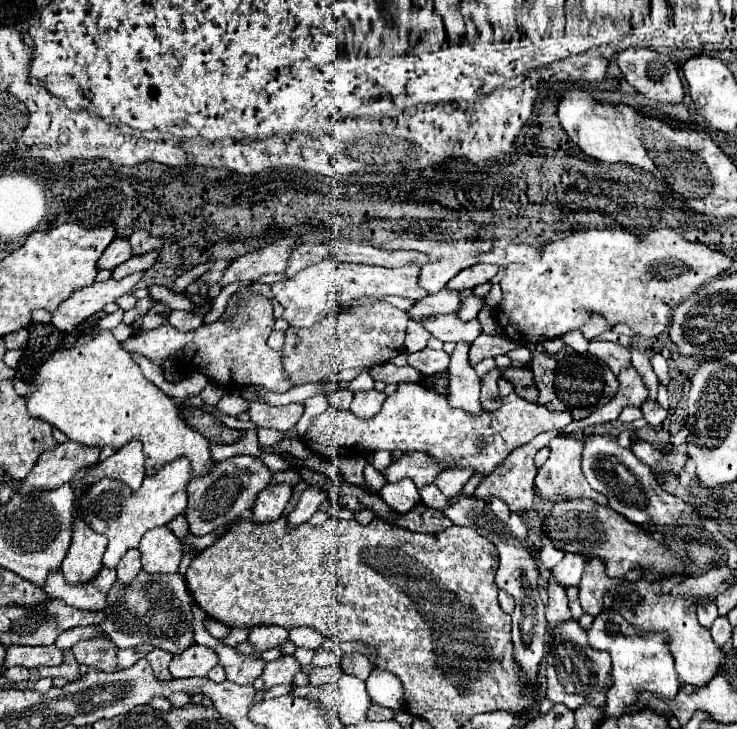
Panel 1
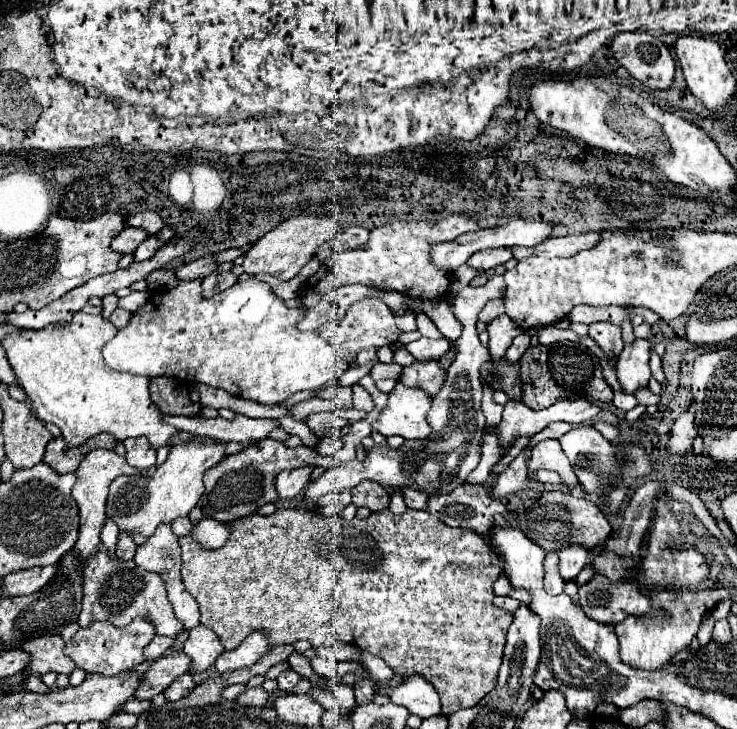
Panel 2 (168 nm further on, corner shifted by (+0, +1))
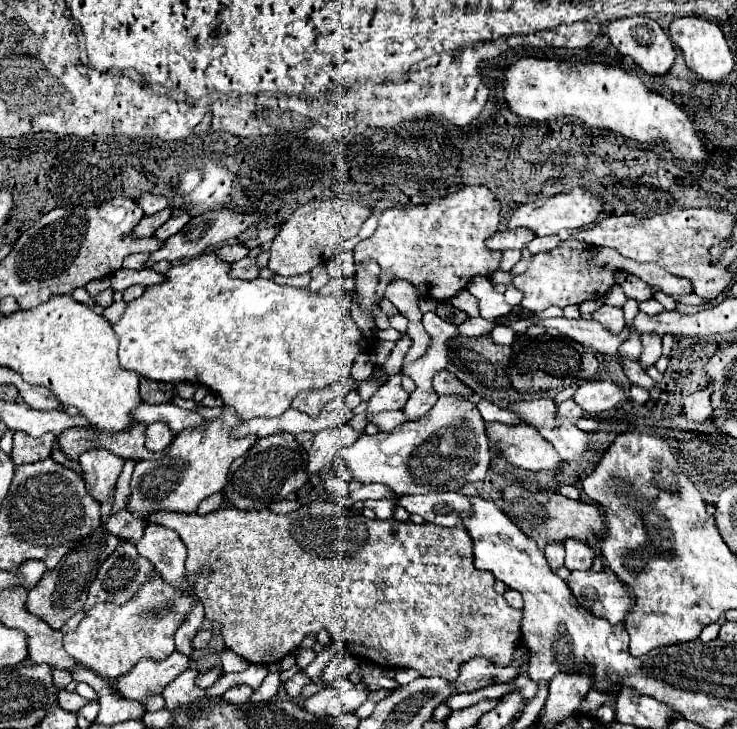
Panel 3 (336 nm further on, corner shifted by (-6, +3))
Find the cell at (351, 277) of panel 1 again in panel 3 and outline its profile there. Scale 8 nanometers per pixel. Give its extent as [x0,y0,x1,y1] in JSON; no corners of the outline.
[354,185,500,301]

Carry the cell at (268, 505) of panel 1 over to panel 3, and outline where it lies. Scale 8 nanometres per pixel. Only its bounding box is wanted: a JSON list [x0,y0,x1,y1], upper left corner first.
[308,425,358,477]

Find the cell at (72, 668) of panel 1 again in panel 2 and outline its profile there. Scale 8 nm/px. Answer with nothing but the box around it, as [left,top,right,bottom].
[20,635,76,675]

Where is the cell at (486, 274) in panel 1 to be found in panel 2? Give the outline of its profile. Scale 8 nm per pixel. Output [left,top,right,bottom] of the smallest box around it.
[468,247,512,271]

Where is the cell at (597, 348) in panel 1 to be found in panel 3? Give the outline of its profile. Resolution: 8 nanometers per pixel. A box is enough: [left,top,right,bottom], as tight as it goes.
[592,305,624,333]

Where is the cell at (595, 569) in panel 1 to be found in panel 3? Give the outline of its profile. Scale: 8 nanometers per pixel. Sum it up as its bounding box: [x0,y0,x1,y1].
[684,386,713,423]

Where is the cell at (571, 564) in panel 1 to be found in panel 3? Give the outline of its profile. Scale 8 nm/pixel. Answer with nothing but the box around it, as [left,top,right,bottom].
[564,539,596,571]

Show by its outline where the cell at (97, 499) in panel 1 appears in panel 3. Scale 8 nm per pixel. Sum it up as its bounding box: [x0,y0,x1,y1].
[126,407,258,521]

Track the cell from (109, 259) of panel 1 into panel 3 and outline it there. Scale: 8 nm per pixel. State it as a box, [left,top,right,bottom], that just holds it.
[134,207,172,239]

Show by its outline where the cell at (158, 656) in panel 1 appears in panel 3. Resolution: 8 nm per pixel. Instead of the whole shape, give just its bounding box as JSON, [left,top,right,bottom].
[196,671,218,689]

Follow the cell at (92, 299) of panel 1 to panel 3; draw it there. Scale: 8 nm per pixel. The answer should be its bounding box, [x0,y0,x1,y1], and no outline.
[144,209,262,269]

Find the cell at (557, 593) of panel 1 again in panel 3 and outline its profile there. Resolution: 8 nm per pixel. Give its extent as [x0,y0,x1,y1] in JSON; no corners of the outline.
[544,543,564,573]

